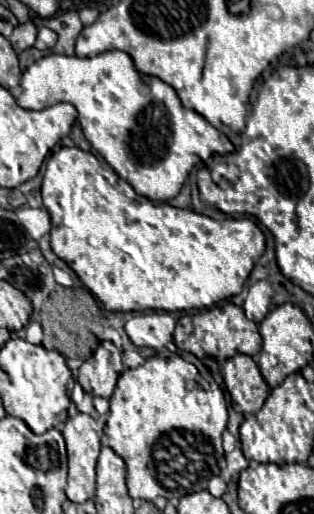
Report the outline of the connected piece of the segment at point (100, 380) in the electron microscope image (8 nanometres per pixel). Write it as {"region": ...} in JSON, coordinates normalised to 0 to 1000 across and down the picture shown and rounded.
{"region":[[[325,663],[296,693],[252,716],[245,739],[271,763],[347,774],[389,722],[385,685],[357,665]]]}

